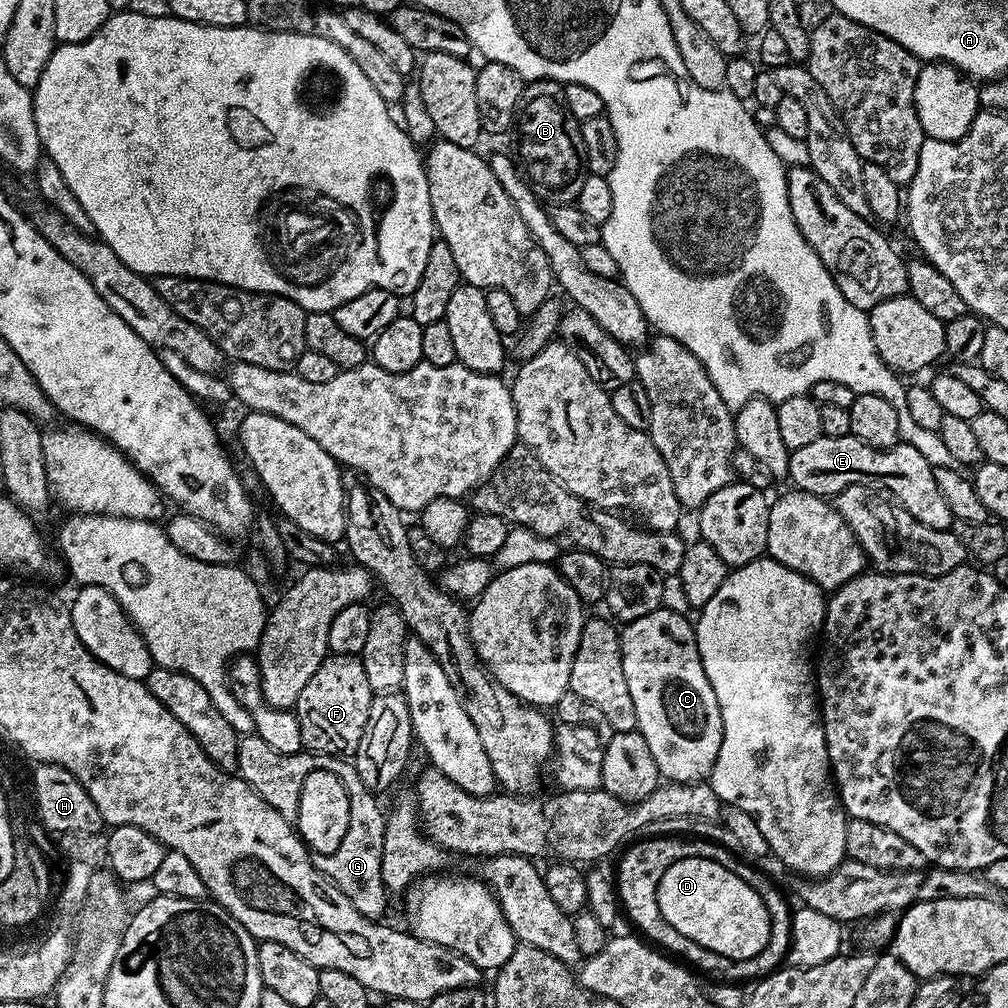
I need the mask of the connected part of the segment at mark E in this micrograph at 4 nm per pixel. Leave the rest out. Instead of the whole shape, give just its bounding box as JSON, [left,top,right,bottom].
[787,435,954,530]

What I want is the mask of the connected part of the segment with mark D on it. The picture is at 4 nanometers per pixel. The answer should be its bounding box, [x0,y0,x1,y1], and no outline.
[658,858,771,962]

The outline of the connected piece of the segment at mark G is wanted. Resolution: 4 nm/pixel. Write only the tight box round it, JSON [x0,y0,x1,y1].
[236,734,390,921]

